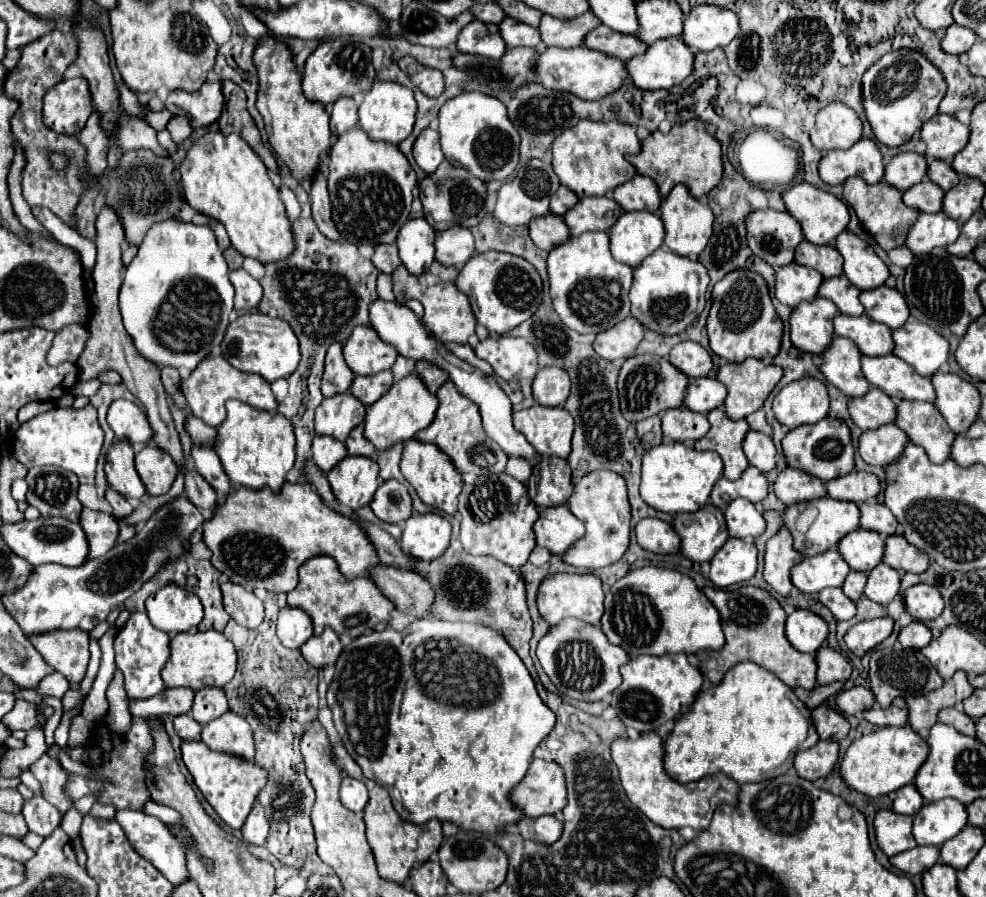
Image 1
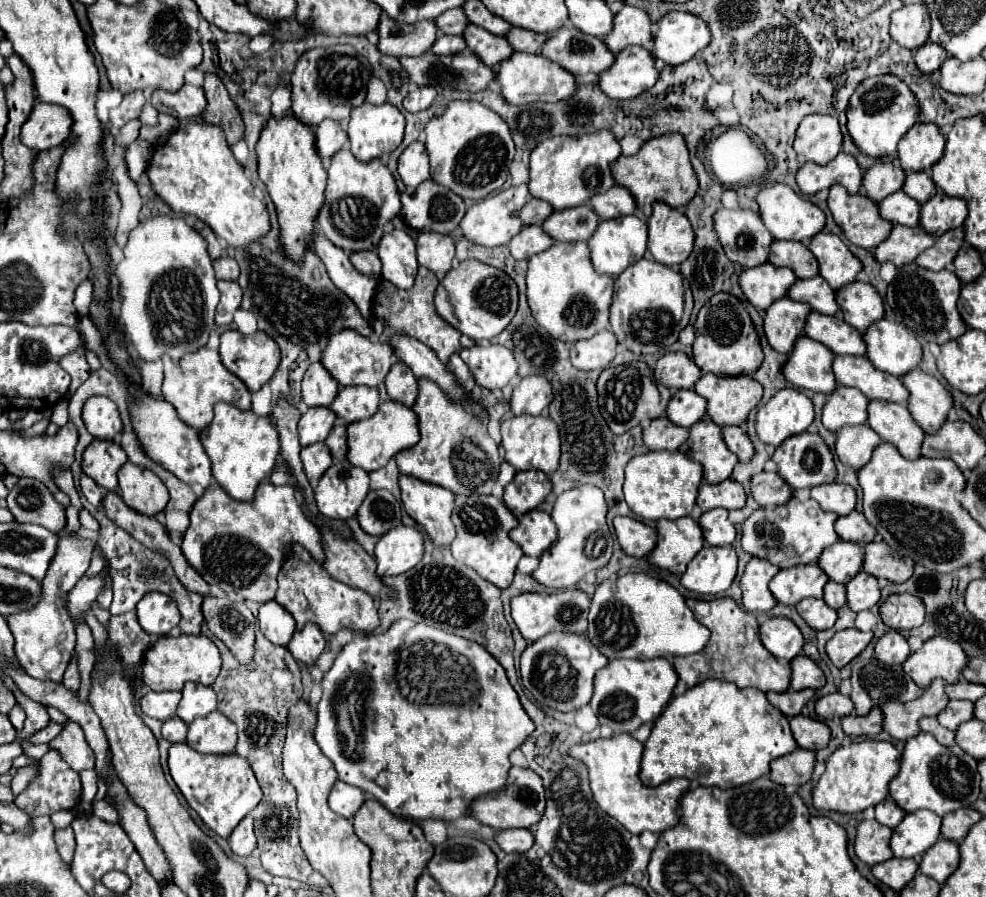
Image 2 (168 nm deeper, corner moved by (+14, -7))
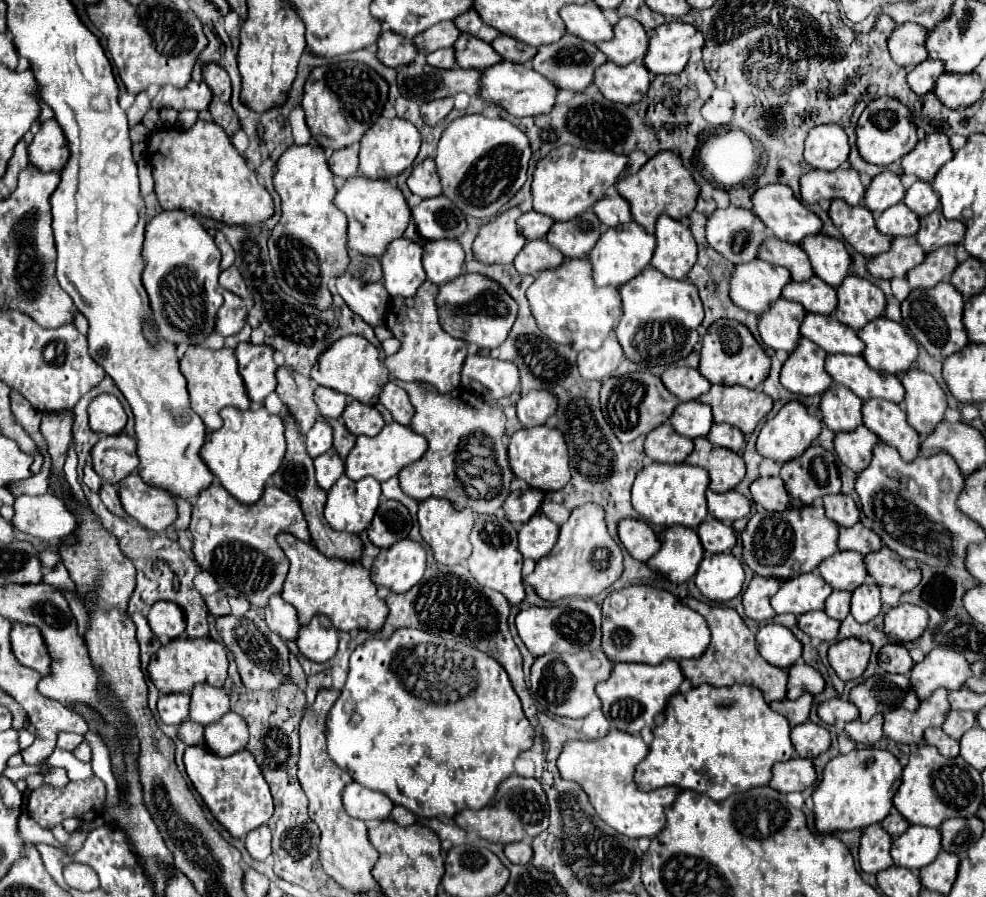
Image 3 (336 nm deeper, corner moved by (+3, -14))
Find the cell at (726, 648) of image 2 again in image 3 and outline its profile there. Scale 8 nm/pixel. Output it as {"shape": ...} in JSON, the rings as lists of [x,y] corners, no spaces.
{"shape":[[[685,598],[681,602],[689,608],[693,608],[695,612],[699,612],[705,618],[709,630],[711,630],[711,644],[705,650],[705,654],[699,660],[681,660],[679,662],[685,678],[689,678],[693,686],[699,686],[703,682],[713,684],[713,686],[751,684],[751,686],[757,686],[763,692],[765,702],[785,698],[787,682],[789,682],[787,670],[777,668],[777,666],[773,666],[773,664],[769,664],[761,658],[761,654],[757,652],[755,634],[747,628],[747,624],[737,614],[737,610],[721,608],[721,606],[709,606],[705,602],[695,600],[695,598]]]}

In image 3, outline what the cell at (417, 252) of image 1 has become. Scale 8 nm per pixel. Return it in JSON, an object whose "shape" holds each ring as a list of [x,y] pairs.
{"shape":[[[397,238],[381,256],[383,284],[391,296],[415,296],[417,288],[427,280],[421,264],[421,246],[407,238]]]}

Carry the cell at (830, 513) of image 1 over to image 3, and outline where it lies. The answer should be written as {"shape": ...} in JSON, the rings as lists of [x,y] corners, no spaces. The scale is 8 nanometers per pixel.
{"shape":[[[821,504],[787,508],[783,512],[759,510],[741,532],[743,560],[759,576],[771,576],[779,580],[795,578],[805,572],[813,572],[819,564],[837,552],[839,526],[825,516]]]}

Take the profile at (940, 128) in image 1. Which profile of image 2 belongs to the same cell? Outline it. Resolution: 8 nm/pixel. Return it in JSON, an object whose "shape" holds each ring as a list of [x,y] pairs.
{"shape":[[[916,123],[898,145],[898,161],[904,171],[928,171],[944,153],[946,139],[934,123]]]}

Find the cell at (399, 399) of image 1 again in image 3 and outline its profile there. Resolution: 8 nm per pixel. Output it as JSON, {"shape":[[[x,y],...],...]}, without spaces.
{"shape":[[[391,422],[373,438],[369,438],[369,436],[359,436],[357,438],[355,448],[349,452],[349,456],[345,460],[345,476],[349,476],[351,480],[361,480],[365,476],[373,476],[375,480],[385,482],[385,480],[397,476],[403,466],[419,460],[425,452],[427,452],[425,436],[417,434],[409,426]]]}

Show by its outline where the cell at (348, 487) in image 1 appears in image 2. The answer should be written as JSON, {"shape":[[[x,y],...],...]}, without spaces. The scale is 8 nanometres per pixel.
{"shape":[[[348,461],[334,463],[314,489],[318,513],[340,521],[354,517],[368,493],[368,481],[368,473]]]}

